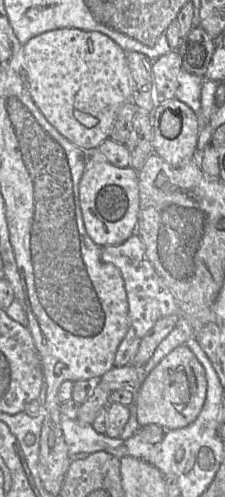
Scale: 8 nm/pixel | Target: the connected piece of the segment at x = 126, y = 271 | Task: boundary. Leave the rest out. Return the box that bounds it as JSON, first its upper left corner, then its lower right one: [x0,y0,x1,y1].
[101,233,180,367]

